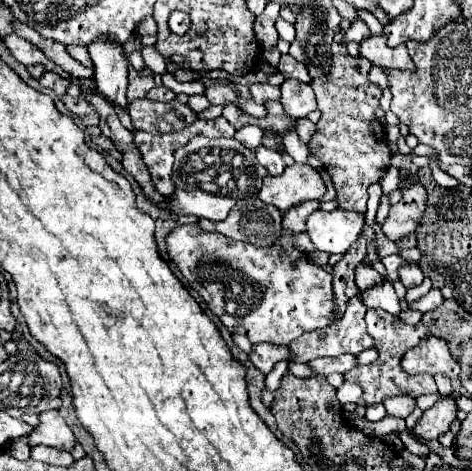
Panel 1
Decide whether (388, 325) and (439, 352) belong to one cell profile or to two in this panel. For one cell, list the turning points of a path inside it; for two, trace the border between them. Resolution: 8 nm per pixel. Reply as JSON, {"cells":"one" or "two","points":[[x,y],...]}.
{"cells":"two","points":[[432,336],[421,341],[416,347],[409,349],[400,364],[403,371],[409,375],[427,374],[433,376]]}

